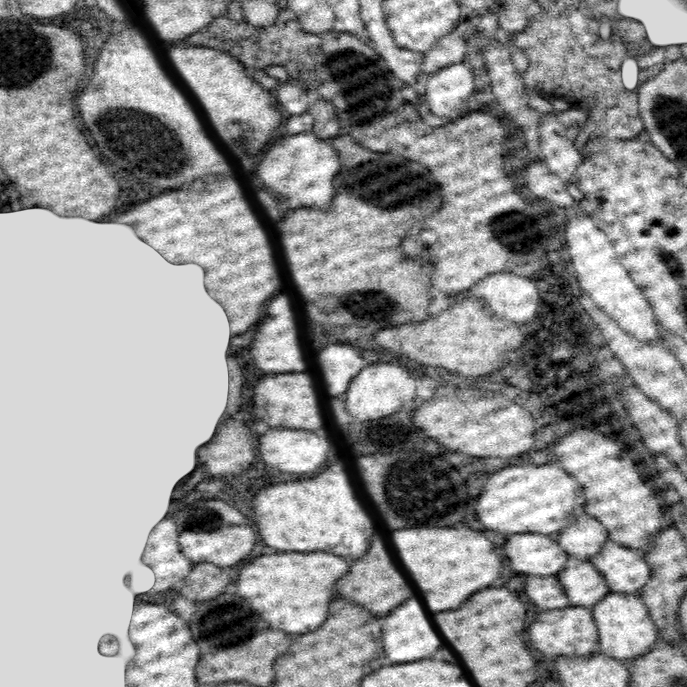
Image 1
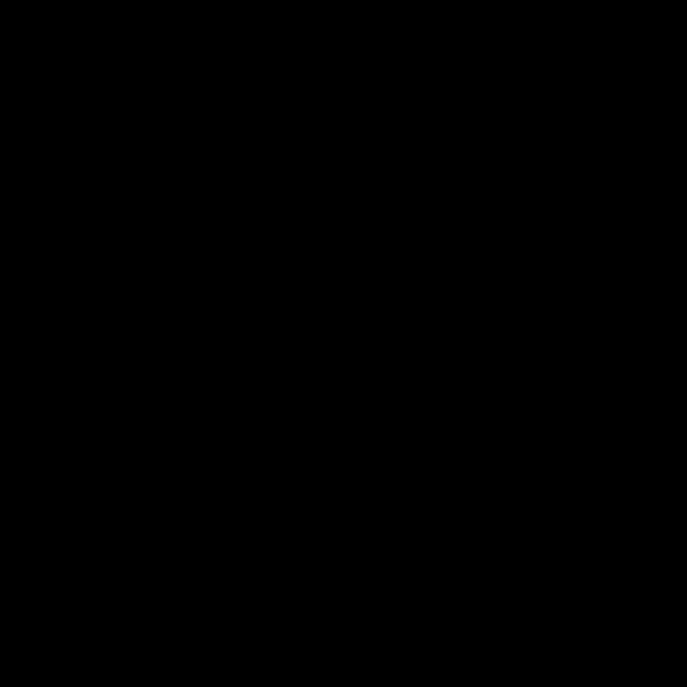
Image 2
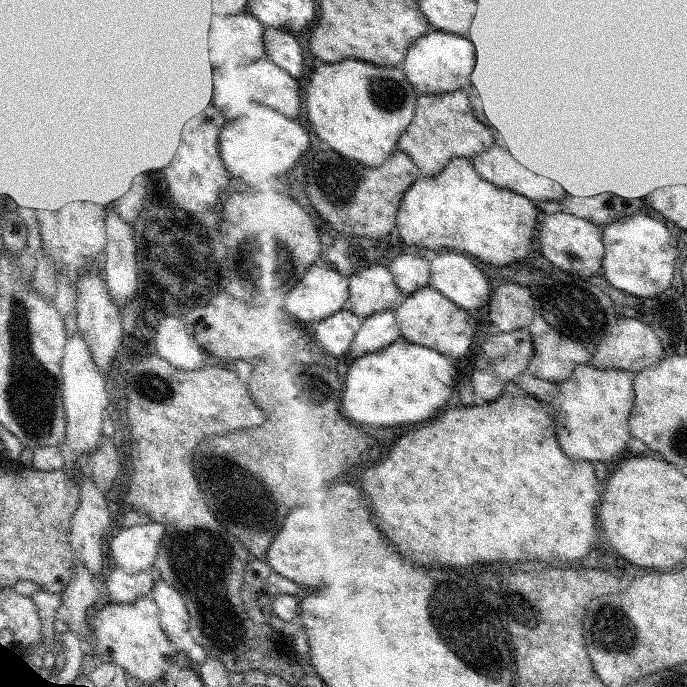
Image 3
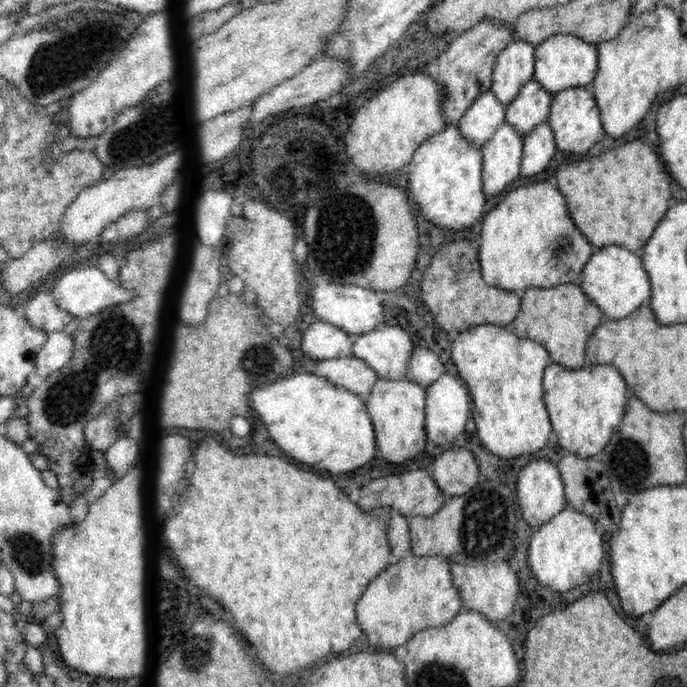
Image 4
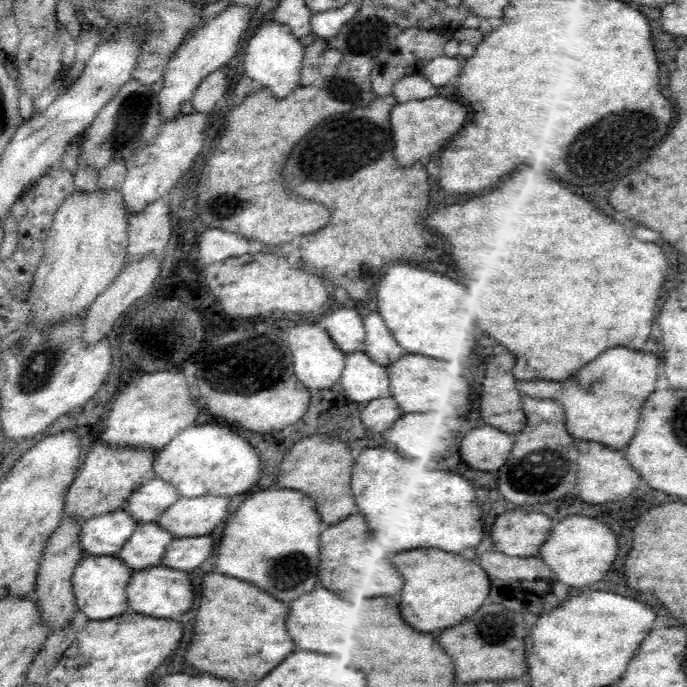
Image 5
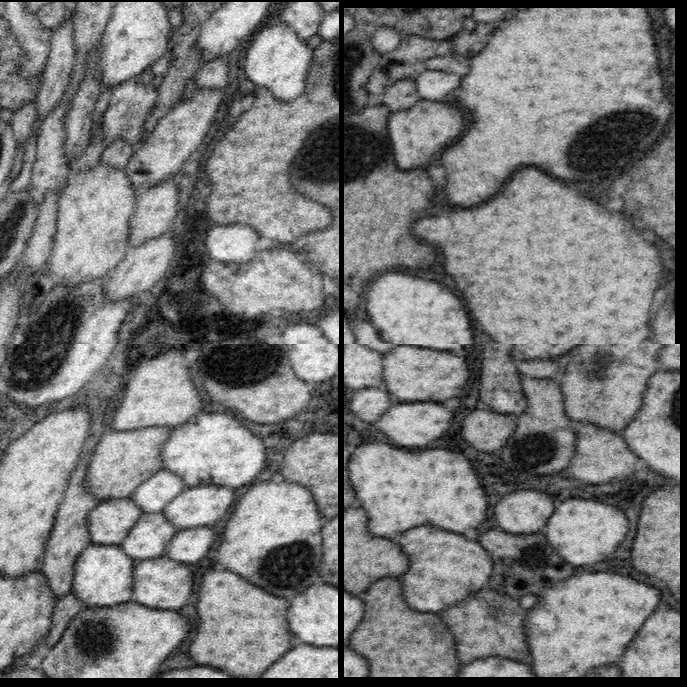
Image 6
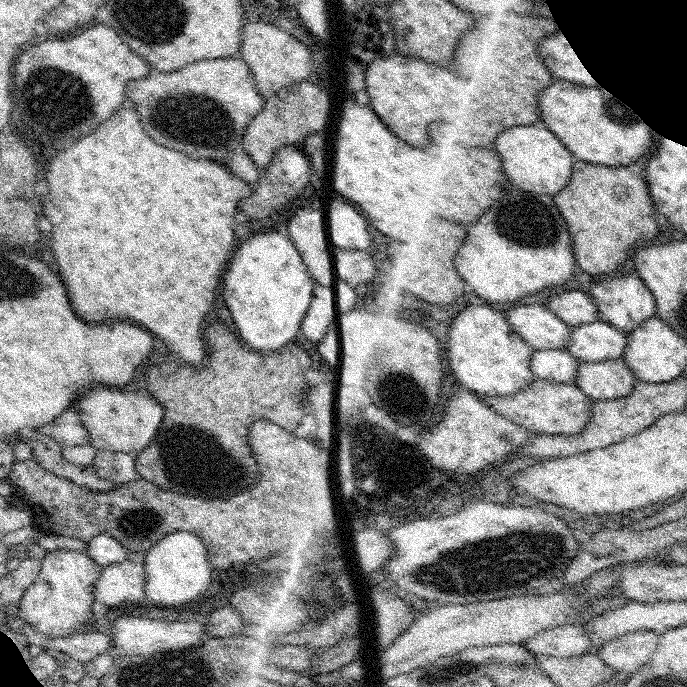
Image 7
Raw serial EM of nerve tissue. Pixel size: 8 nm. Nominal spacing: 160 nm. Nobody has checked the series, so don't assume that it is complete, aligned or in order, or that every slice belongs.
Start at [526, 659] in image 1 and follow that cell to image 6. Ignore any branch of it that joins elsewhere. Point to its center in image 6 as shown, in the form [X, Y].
[241, 630]

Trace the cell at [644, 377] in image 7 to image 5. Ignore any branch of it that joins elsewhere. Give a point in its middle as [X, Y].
[99, 583]

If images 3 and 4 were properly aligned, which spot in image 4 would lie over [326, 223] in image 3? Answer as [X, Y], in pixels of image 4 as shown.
[417, 267]

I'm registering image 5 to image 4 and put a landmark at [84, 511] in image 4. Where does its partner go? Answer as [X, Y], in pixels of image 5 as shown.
[479, 35]

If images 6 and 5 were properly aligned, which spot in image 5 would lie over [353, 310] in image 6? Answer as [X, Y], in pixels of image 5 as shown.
[367, 296]

